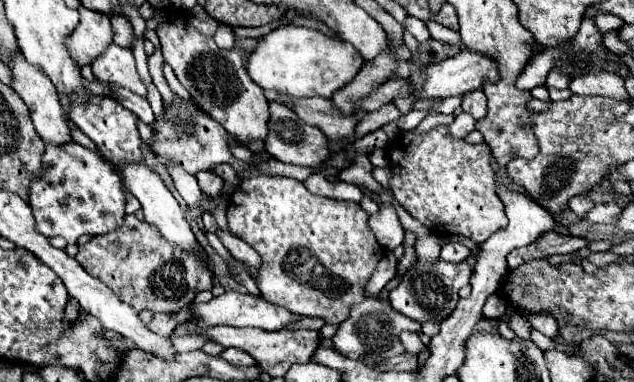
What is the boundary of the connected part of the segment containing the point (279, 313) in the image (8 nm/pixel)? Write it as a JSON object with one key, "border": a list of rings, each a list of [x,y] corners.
{"border":[[[228,291],[220,297],[214,297],[210,303],[196,305],[196,317],[198,317],[200,327],[204,327],[204,325],[208,325],[208,327],[232,325],[232,327],[260,327],[260,329],[268,329],[268,331],[280,331],[286,325],[300,319],[300,315],[290,313],[284,307],[272,305],[272,303],[264,301],[262,297],[252,297],[250,293],[236,293],[236,291]]]}

